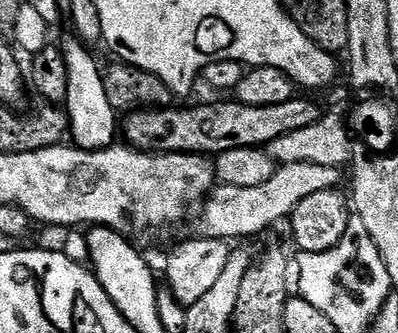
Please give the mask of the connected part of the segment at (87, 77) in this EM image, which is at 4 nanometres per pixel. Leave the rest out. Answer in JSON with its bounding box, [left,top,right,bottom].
[58,33,118,151]

